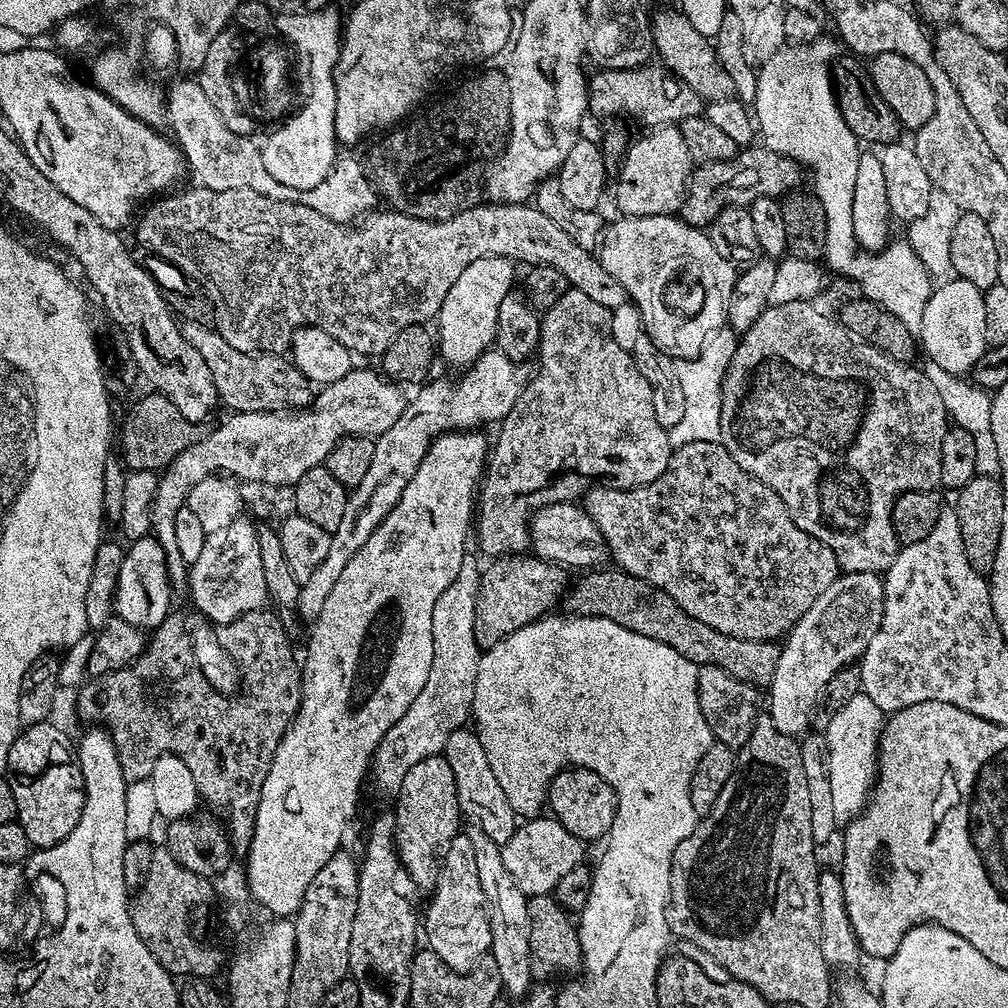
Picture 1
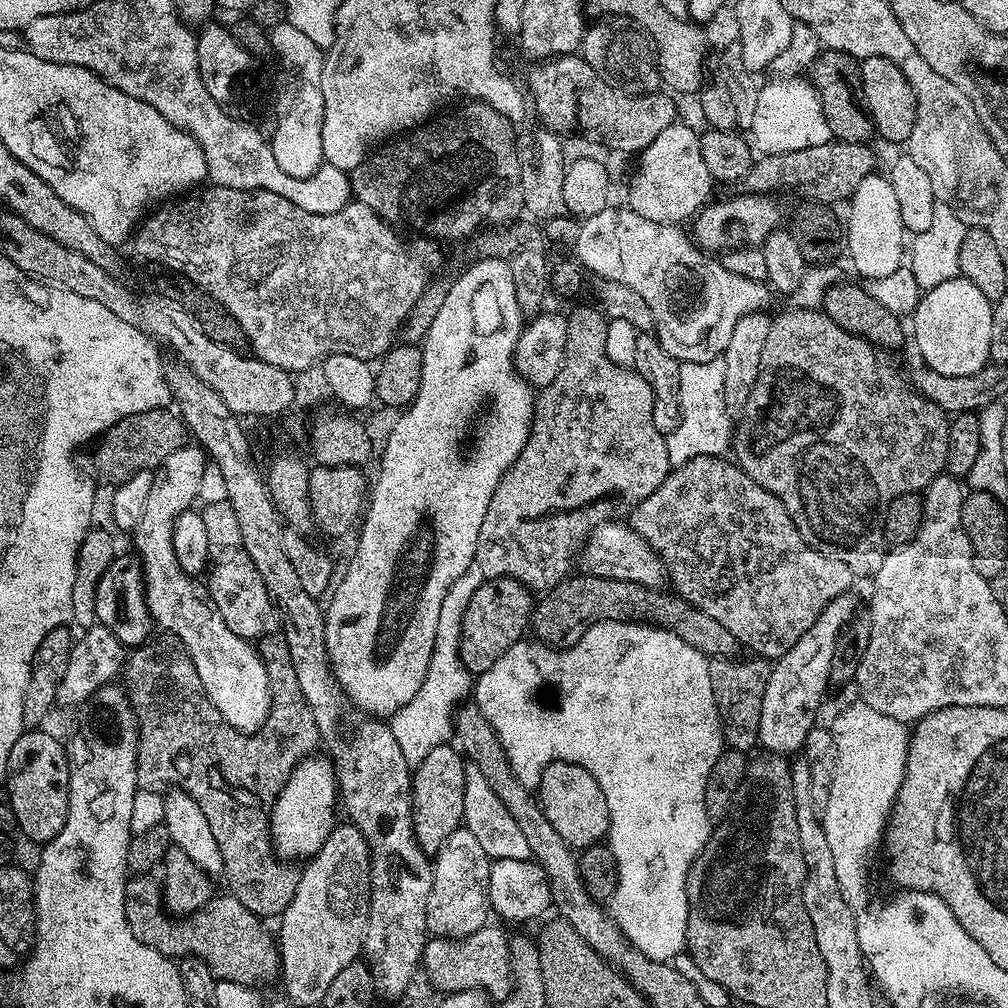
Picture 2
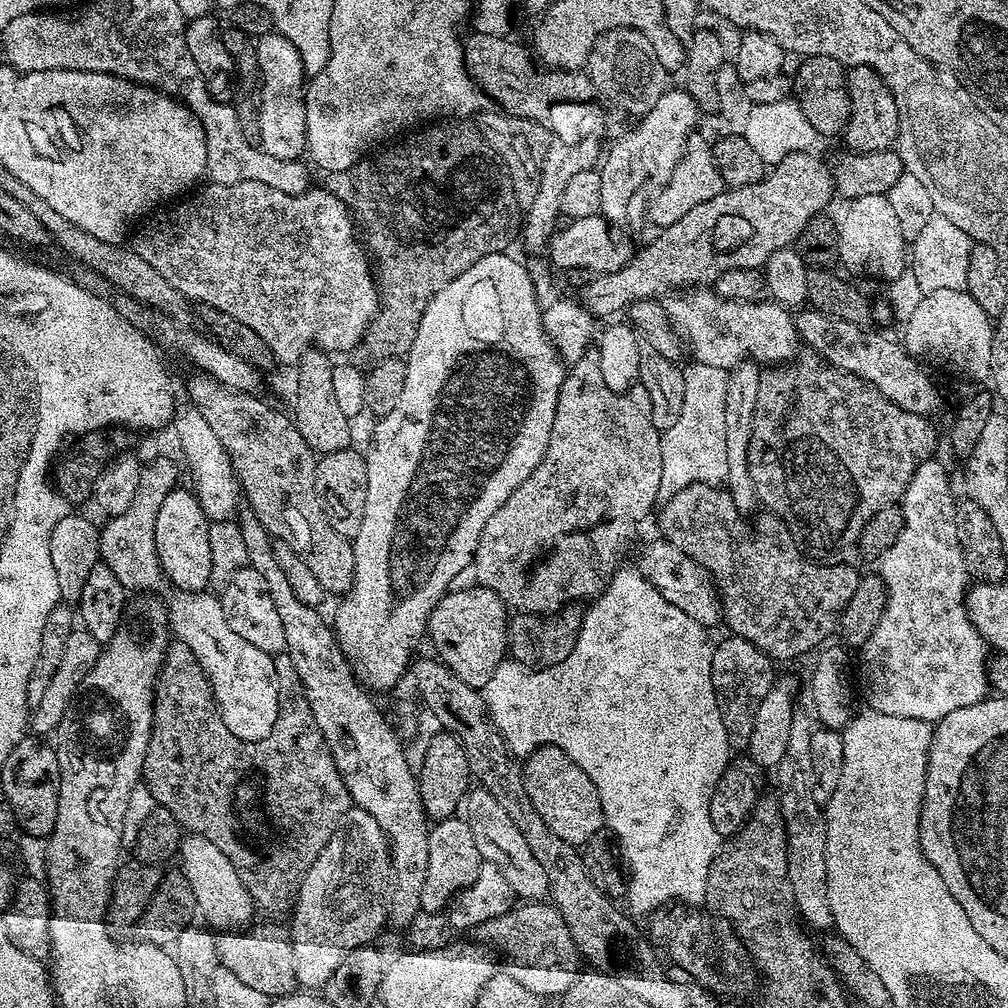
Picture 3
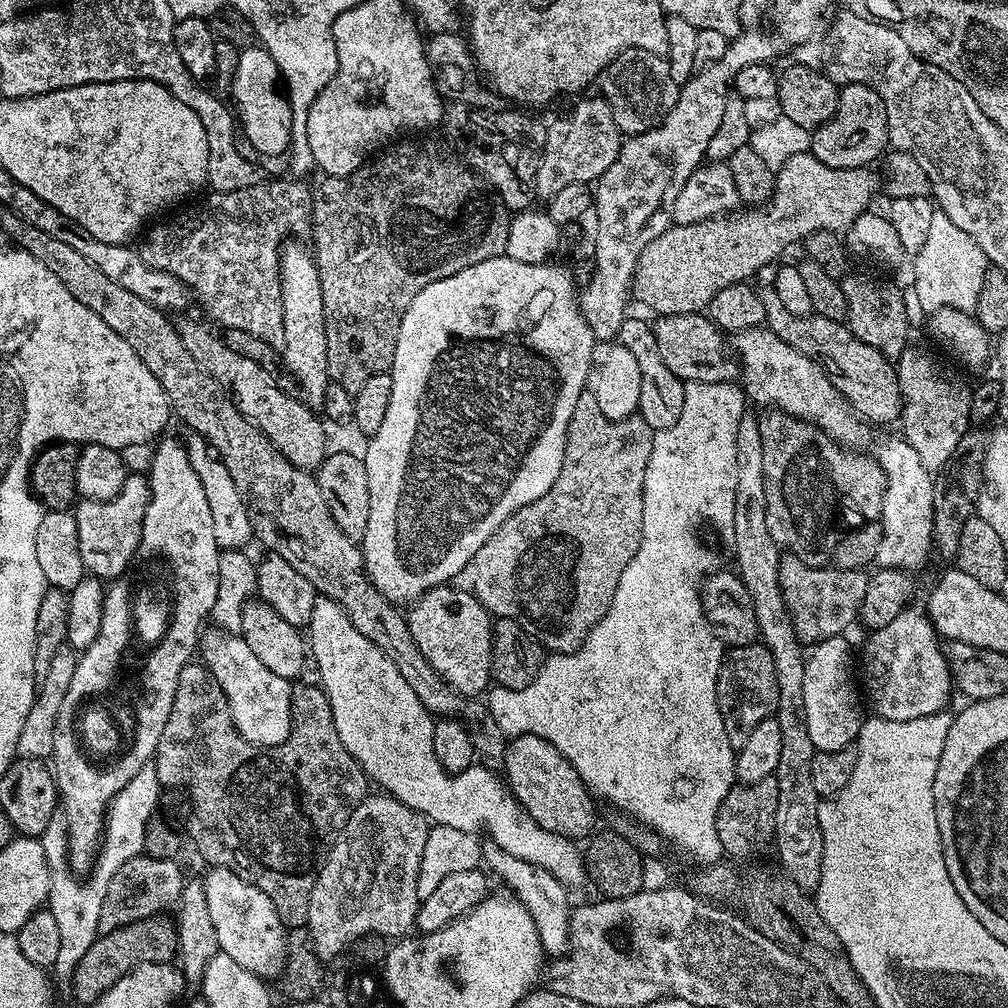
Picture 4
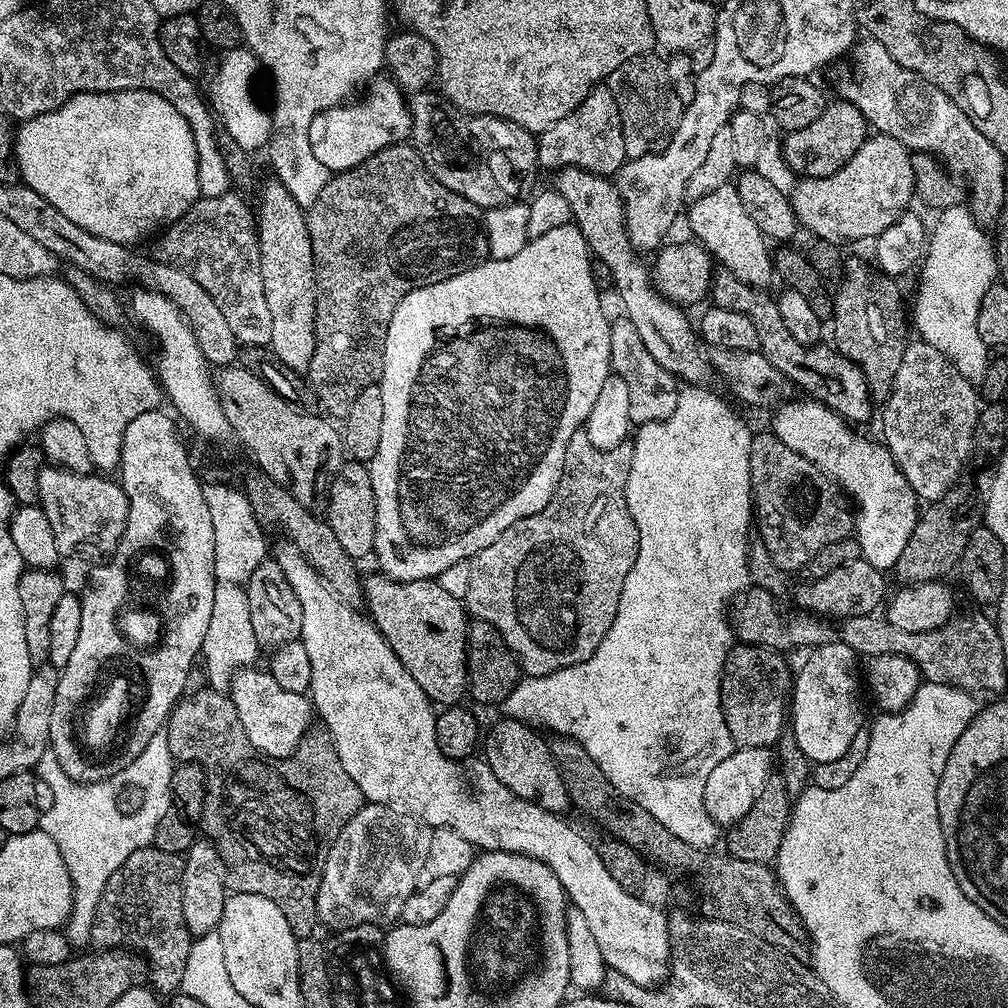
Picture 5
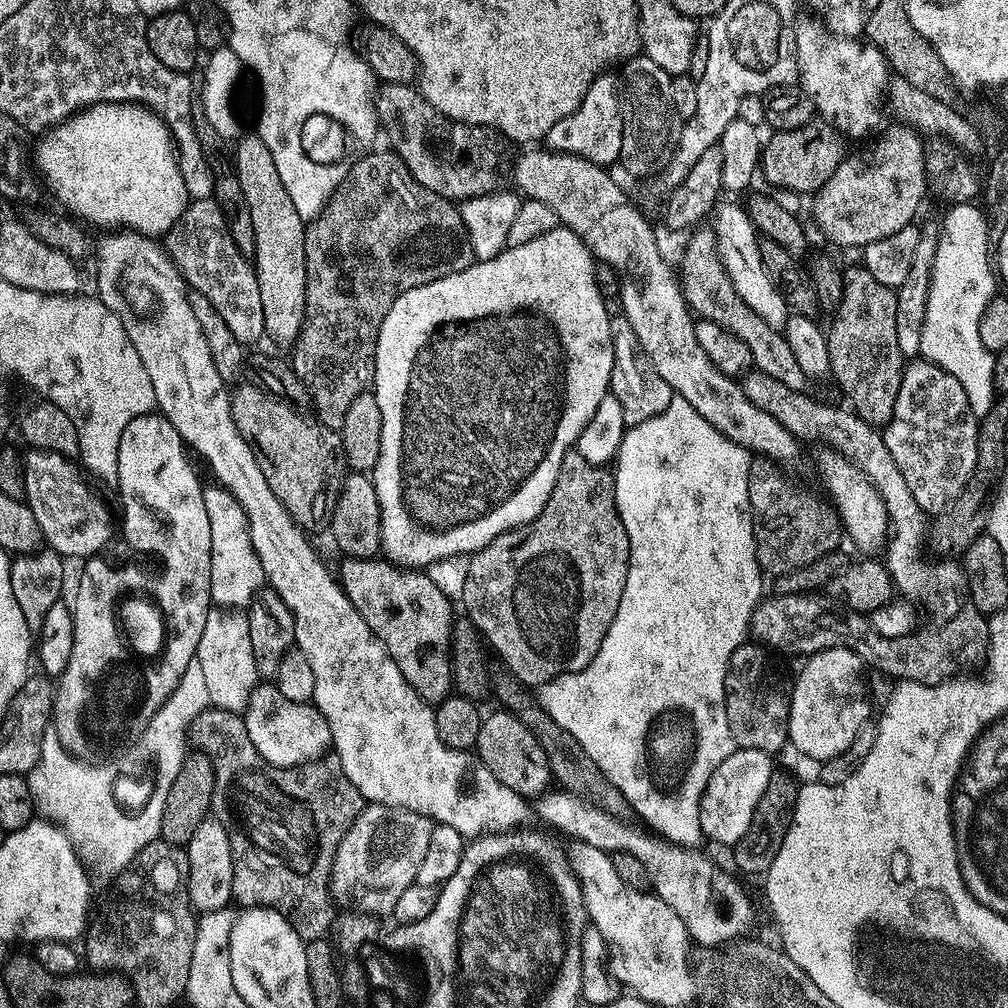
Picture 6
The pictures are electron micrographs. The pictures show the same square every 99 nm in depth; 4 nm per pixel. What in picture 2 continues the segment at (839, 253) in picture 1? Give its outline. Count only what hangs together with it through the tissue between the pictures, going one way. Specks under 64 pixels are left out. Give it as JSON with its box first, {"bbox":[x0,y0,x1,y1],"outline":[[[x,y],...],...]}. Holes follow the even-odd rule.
{"bbox":[750,75,833,154],"outline":[[[803,75],[773,78],[761,87],[758,107],[754,109],[754,122],[750,129],[755,147],[764,154],[777,152],[797,152],[810,146],[827,144],[833,139],[830,126],[822,114],[822,102],[818,98],[811,79]]]}

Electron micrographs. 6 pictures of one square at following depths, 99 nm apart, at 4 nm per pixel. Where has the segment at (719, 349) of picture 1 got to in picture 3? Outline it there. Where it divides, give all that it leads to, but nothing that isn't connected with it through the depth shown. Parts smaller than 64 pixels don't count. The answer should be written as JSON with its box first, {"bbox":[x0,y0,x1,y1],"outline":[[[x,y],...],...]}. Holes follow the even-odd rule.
{"bbox":[661,363,729,497],"outline":[[[689,363],[684,373],[686,402],[678,422],[661,435],[662,486],[661,497],[678,494],[691,484],[719,485],[727,481],[726,470],[726,394],[729,369]]]}

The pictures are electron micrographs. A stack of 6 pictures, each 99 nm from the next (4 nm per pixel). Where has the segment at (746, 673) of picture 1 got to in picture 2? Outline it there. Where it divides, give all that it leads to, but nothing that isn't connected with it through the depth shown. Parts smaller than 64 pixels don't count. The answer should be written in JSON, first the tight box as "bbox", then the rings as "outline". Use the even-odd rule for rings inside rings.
{"bbox":[530,574,738,660],"outline":[[[587,574],[569,575],[567,580],[543,593],[535,601],[530,632],[537,641],[549,648],[561,649],[566,642],[583,635],[592,624],[604,620],[647,622],[657,628],[665,628],[678,634],[682,642],[689,643],[694,646],[694,650],[713,660],[735,657],[738,651],[734,634],[730,634],[726,626],[721,626],[715,618],[710,618],[710,614],[702,614],[702,610],[691,608],[681,596],[634,582]]]}

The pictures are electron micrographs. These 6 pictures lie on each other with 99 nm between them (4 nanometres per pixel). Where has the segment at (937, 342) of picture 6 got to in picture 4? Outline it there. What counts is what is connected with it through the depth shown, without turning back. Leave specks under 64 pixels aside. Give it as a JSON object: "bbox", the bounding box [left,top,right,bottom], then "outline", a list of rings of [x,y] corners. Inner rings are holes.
{"bbox":[911,211,990,314],"outline":[[[933,211],[930,218],[930,231],[926,237],[926,246],[922,246],[920,252],[915,253],[916,265],[912,268],[911,291],[918,294],[918,302],[922,304],[922,310],[926,314],[937,312],[939,308],[957,308],[963,312],[972,312],[978,302],[978,290],[982,290],[982,278],[986,278],[986,270],[990,266],[986,254],[982,254],[982,246],[966,234],[966,230],[961,230],[959,226],[954,226],[950,218],[946,218],[943,212]]]}

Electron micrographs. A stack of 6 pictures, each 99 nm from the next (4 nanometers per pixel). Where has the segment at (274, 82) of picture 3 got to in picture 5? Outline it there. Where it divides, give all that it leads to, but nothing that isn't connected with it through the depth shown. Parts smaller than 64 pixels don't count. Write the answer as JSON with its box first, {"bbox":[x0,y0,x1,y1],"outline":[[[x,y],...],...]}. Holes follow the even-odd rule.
{"bbox":[210,46,272,154],"outline":[[[247,46],[225,51],[210,93],[210,108],[223,135],[225,132],[228,140],[238,142],[238,146],[242,146],[242,150],[249,154],[255,153],[255,148],[263,149],[268,143],[268,137],[272,135],[272,117],[269,109],[263,108],[256,101],[256,92],[252,89],[256,71],[261,71],[261,68],[260,61]]]}

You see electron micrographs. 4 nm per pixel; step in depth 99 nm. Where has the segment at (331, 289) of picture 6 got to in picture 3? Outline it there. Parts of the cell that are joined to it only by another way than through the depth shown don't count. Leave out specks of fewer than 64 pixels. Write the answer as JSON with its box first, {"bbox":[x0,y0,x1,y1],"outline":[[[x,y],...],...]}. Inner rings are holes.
{"bbox":[326,122,522,362],"outline":[[[436,122],[408,135],[403,137],[405,140],[401,144],[393,148],[381,147],[365,155],[354,166],[326,176],[326,190],[348,207],[358,221],[367,251],[374,257],[380,312],[367,325],[365,332],[368,333],[362,336],[362,348],[364,344],[364,352],[372,362],[407,354],[428,303],[446,285],[454,282],[454,278],[466,274],[474,262],[490,254],[507,253],[511,249],[508,247],[515,240],[517,243],[522,232],[522,209],[516,197],[516,187],[509,173],[494,159],[475,123]]]}

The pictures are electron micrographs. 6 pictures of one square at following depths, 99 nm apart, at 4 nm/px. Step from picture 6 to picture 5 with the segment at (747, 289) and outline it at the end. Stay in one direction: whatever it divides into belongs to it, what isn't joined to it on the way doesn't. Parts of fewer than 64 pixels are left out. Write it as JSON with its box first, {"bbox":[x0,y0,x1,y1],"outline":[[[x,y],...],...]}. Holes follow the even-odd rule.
{"bbox":[686,183,774,290],"outline":[[[735,183],[718,186],[705,196],[691,201],[687,205],[686,216],[687,212],[688,228],[697,237],[692,236],[718,261],[721,269],[732,272],[734,278],[751,284],[753,288],[764,290],[769,287],[767,284],[774,280],[774,260],[770,252],[768,256],[770,244],[758,226],[754,226],[750,214],[746,214]]]}

